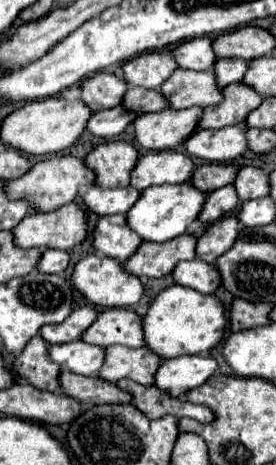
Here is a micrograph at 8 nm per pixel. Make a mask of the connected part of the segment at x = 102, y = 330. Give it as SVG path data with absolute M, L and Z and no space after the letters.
M106 309L106 311L98 313L96 321L84 331L84 335L80 339L84 343L90 343L90 345L105 347L105 355L106 349L114 347L114 345L124 345L124 347L130 347L130 349L144 347L142 329L140 329L140 317L130 309Z

